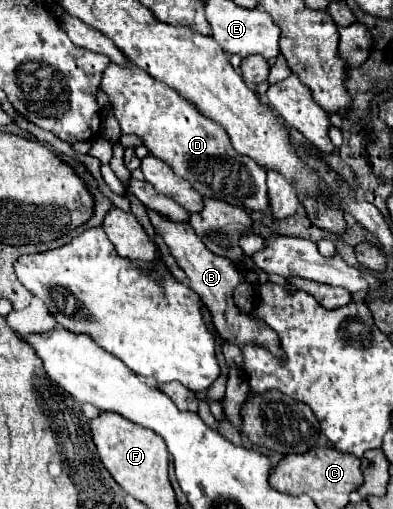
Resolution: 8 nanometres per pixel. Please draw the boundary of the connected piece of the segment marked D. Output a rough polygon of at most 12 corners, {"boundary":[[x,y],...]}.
{"boundary":[[134,64],[100,88],[196,192],[270,208],[266,168],[226,130]]}

